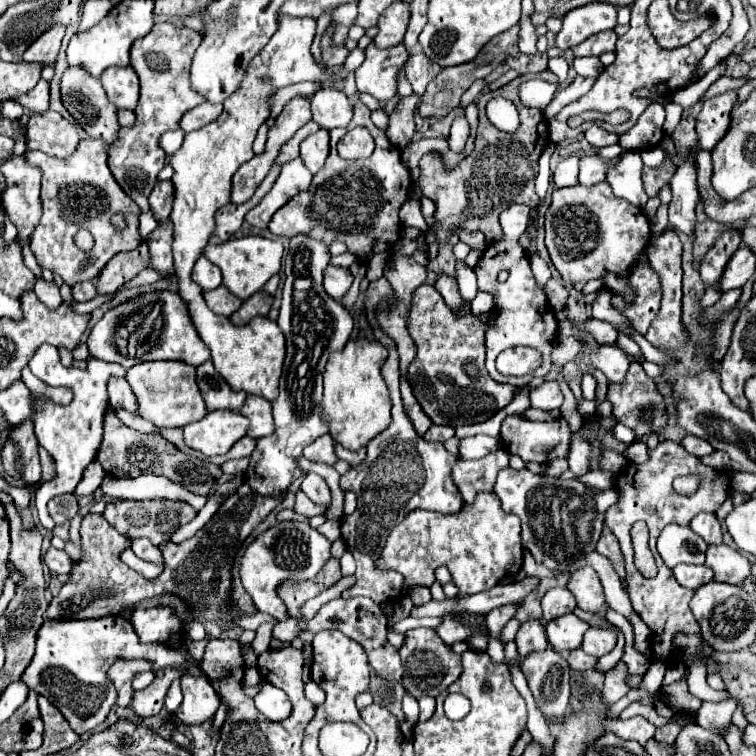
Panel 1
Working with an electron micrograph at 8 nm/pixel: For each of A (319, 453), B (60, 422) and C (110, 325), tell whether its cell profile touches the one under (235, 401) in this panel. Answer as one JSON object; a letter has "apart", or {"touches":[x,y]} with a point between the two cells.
{"A":"apart","B":"apart","C":{"touches":[202,362]}}

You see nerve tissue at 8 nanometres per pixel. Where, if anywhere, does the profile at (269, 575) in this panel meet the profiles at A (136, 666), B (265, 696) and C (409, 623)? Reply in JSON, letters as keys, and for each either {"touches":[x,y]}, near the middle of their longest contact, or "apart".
{"A":"apart","B":"apart","C":"apart"}

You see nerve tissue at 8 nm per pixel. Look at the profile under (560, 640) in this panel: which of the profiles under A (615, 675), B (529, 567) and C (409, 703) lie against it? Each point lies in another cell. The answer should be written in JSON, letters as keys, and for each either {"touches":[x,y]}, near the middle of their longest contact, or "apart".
{"A":"apart","B":"apart","C":"apart"}

